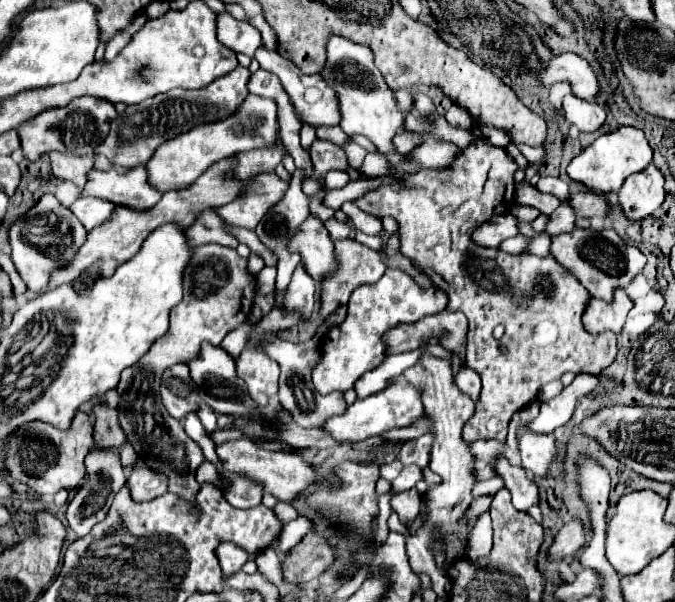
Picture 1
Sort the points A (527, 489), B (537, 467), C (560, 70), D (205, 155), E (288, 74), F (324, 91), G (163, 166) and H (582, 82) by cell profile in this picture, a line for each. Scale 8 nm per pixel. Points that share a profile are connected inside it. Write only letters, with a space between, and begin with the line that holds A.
A
B
C H
D G
E F

